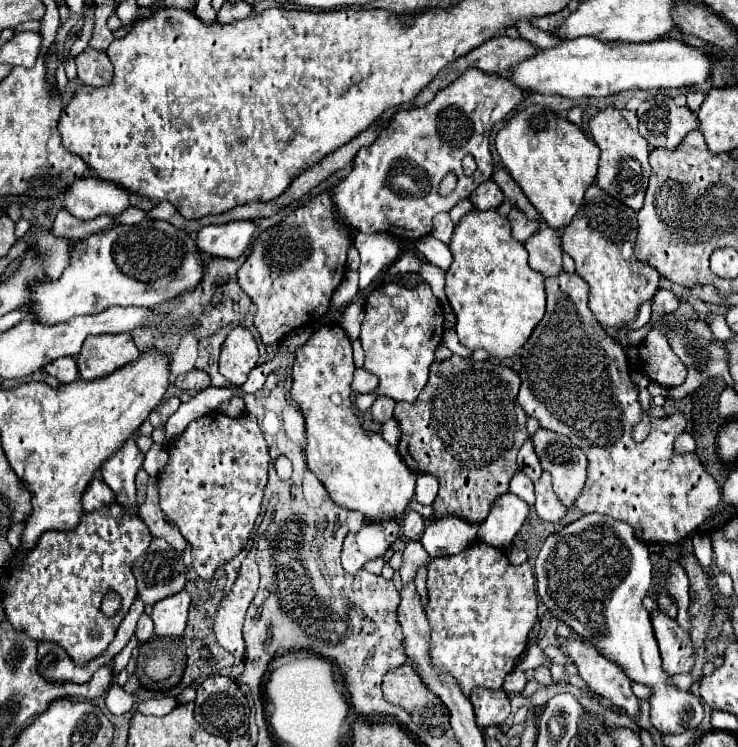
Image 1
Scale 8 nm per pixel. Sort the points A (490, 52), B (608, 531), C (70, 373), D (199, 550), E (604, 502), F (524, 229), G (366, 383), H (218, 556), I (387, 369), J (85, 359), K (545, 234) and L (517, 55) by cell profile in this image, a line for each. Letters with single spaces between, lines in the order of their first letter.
A L
B
C
D H
E
F
G
I
J
K

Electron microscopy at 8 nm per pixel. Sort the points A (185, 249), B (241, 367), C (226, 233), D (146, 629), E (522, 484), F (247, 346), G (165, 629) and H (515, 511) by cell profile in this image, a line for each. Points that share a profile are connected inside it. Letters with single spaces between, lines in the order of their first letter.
A
B F
C
D
E
G
H

